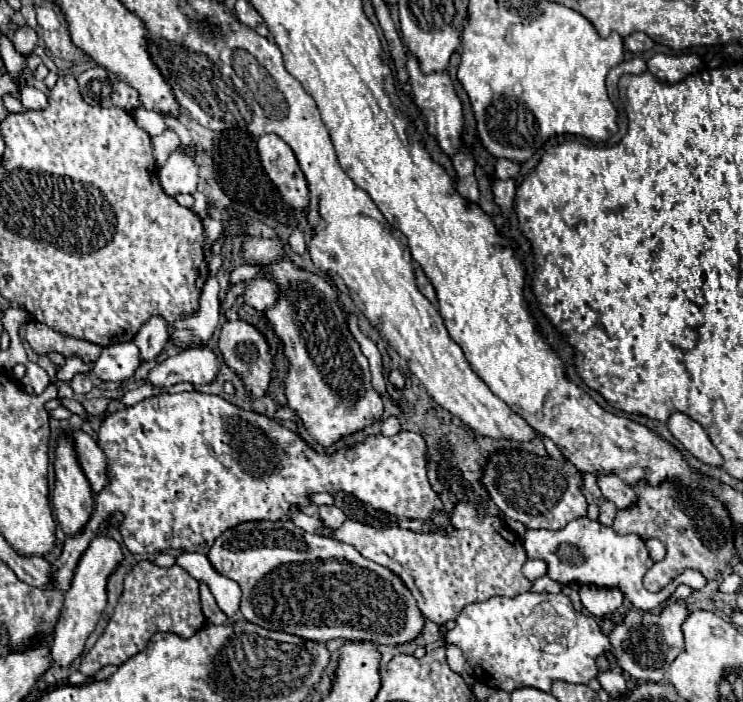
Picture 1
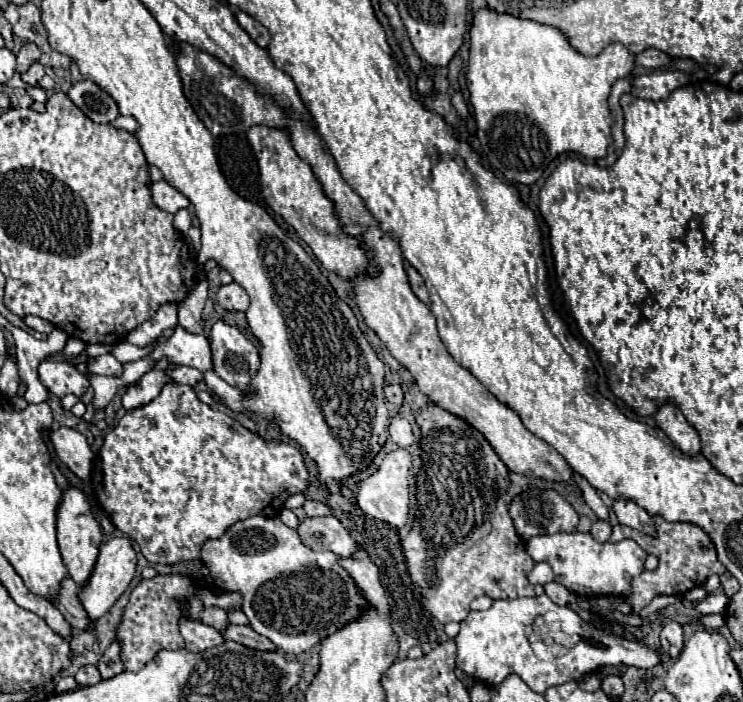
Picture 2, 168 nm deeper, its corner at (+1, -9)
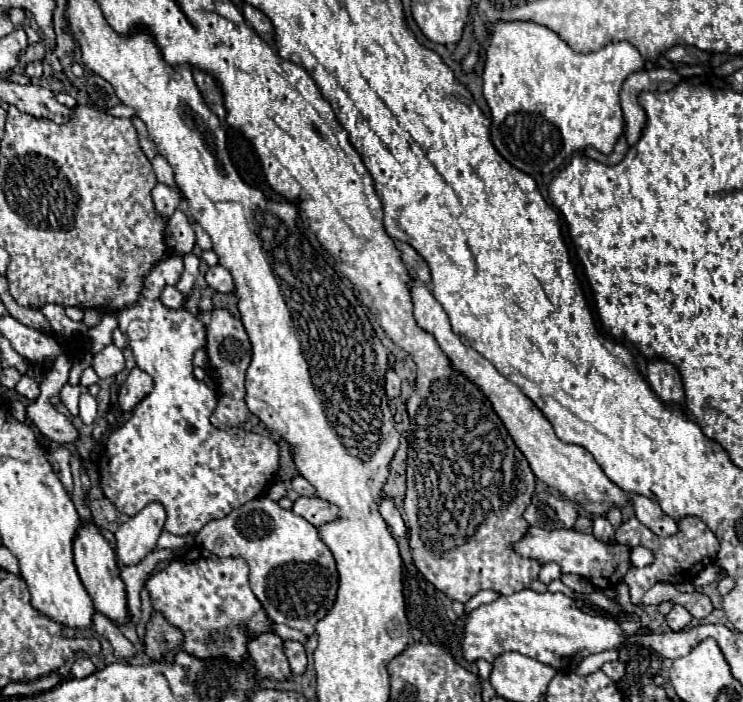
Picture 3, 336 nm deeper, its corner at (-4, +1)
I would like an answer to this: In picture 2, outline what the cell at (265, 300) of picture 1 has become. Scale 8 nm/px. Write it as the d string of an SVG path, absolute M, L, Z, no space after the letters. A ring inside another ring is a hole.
M236 282L228 284L228 286L220 286L218 290L218 302L226 308L226 310L240 310L246 312L250 306L250 296L246 294L246 290L242 290L242 286L238 286Z

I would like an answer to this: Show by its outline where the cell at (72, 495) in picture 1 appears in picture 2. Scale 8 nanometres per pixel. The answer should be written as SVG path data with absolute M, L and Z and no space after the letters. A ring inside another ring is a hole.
M74 486L66 488L62 494L62 500L56 510L56 528L58 528L58 544L60 544L60 554L64 558L64 564L68 568L68 574L74 578L78 586L84 586L94 564L98 558L98 546L102 542L102 530L98 522L92 516L90 502L86 494Z

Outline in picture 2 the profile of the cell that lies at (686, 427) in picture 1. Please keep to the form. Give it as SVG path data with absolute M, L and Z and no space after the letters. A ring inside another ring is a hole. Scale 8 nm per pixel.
M664 404L654 414L654 420L658 428L686 454L696 456L702 452L702 440L694 426L690 426L684 418L684 414L674 404Z

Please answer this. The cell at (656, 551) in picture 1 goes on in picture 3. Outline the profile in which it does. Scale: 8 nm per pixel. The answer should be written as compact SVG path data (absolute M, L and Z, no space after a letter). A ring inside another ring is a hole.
M637 546L637 548L631 550L631 562L633 562L633 566L643 568L643 566L653 562L653 554L651 554L651 550L647 550L643 546Z

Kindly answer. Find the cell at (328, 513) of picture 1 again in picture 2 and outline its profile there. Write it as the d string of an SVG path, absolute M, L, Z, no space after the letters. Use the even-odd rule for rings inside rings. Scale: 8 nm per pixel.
M306 500L302 508L304 508L304 512L306 512L308 516L330 516L330 514L332 514L326 504L316 502L316 500Z

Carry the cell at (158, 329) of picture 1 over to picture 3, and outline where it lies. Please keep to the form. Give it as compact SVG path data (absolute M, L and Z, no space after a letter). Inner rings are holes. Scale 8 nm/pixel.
M167 286L167 288L163 290L163 294L161 294L161 302L163 302L165 306L169 306L169 308L183 308L185 296L183 296L183 292L179 292L175 286Z

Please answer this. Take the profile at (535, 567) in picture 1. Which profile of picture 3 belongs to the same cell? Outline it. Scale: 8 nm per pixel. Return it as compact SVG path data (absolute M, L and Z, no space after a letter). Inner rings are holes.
M549 562L549 564L543 564L543 566L541 566L539 582L549 584L549 582L553 582L553 580L557 580L557 578L561 578L561 570L559 570L559 566L557 566L555 562Z

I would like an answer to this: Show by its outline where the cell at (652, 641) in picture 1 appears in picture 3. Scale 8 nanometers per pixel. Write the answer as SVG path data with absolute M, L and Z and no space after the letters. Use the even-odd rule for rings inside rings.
M675 604L665 618L667 618L667 624L671 626L671 630L675 630L675 632L683 630L693 620L693 616L683 606L679 606L679 604Z

